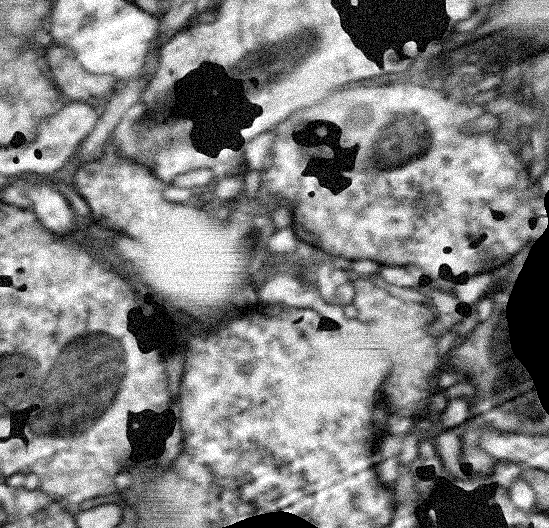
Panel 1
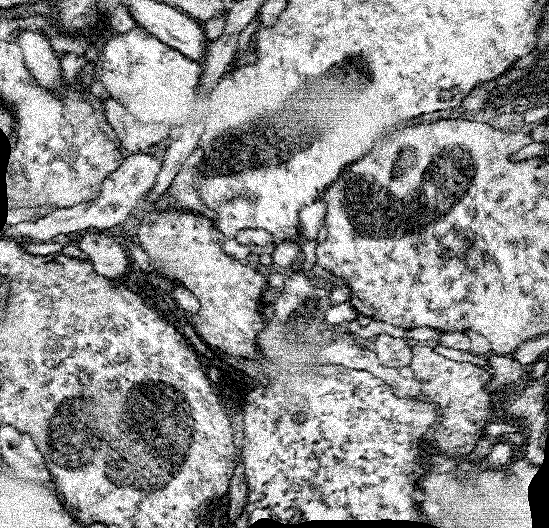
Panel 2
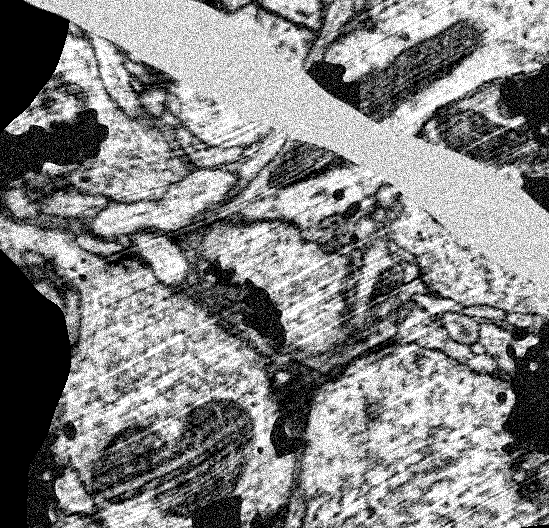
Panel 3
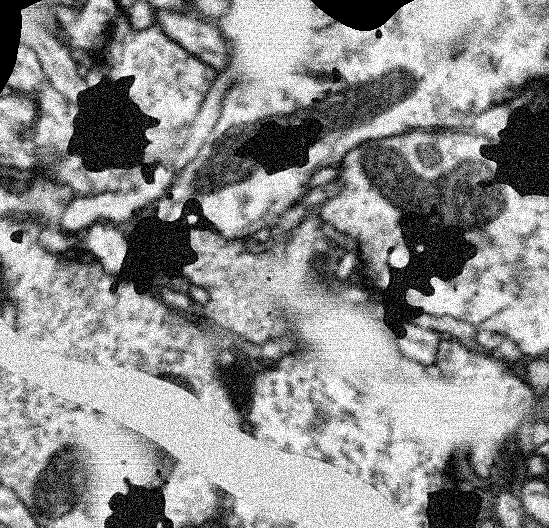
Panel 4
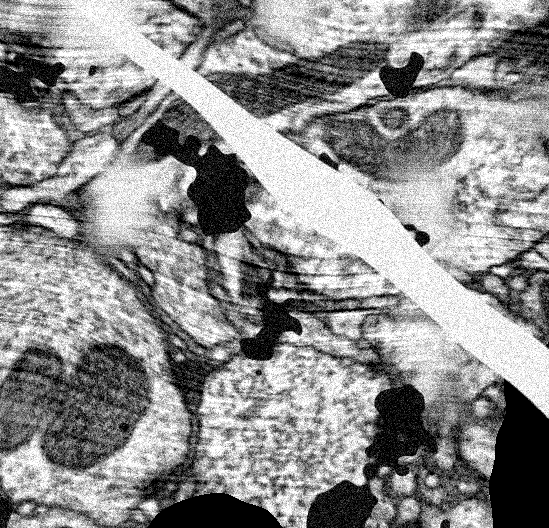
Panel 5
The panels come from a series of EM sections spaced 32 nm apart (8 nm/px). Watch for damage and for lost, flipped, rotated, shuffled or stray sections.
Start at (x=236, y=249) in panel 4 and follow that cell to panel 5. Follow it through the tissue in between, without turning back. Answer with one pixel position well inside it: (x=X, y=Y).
(x=182, y=292)

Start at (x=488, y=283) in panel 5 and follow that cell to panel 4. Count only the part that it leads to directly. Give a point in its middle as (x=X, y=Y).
(x=538, y=373)

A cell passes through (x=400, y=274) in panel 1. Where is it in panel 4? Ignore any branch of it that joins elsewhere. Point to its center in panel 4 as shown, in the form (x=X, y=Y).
(x=492, y=341)

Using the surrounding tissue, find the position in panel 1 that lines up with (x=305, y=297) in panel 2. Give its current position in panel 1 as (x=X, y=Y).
(x=248, y=226)

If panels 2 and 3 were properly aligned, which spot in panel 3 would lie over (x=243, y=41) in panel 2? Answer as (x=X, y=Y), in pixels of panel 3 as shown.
(x=358, y=5)

